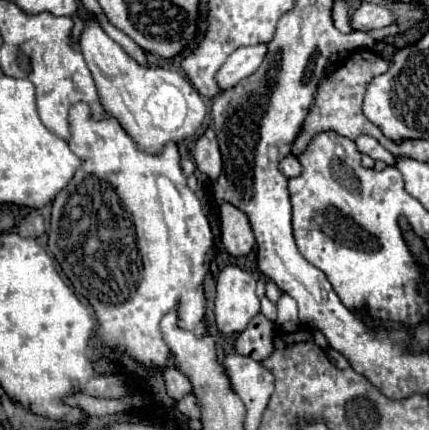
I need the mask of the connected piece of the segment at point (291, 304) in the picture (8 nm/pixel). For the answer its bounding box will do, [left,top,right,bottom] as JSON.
[276,295,298,331]

